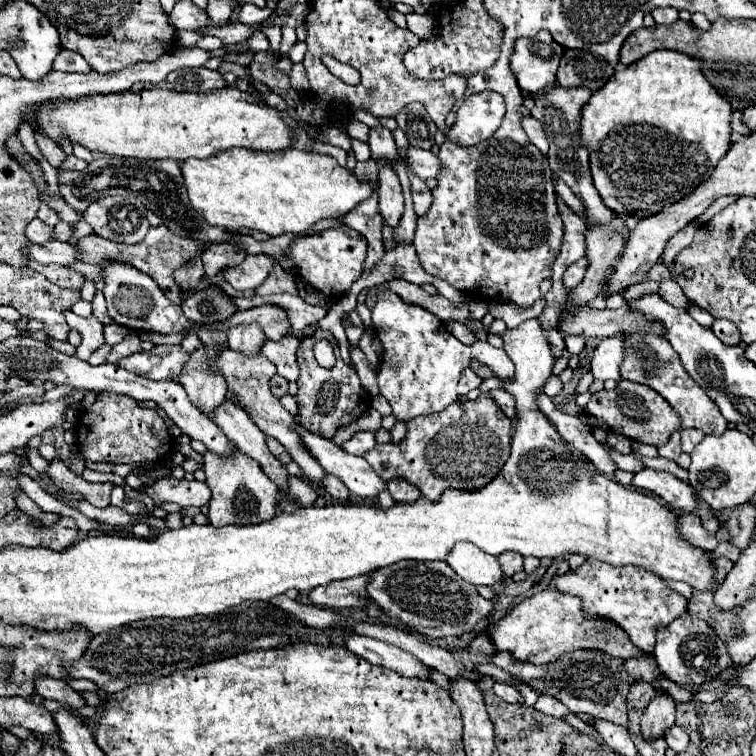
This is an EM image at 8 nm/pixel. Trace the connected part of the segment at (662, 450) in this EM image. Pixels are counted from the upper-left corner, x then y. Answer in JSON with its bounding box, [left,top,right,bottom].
[658,432,682,460]

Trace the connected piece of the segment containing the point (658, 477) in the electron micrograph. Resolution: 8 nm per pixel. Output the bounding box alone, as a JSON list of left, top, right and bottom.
[632,468,696,512]

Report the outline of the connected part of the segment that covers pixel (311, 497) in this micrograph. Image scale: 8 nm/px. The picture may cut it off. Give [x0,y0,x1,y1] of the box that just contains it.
[290,476,318,506]

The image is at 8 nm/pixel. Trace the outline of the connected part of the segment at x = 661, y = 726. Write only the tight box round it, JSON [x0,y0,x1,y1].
[642,694,674,740]

